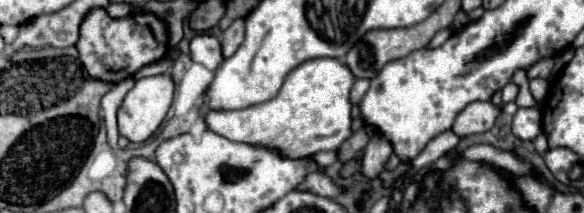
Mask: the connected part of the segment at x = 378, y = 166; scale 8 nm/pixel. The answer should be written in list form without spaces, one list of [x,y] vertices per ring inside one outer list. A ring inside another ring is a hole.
[[[374,134],[368,146],[364,148],[362,174],[366,178],[376,178],[384,170],[384,164],[388,162],[390,154],[392,154],[392,144],[382,134]]]

